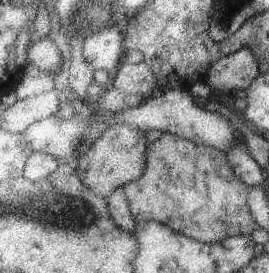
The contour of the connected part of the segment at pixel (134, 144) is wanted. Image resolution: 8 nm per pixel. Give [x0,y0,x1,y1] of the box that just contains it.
[76,124,149,198]

